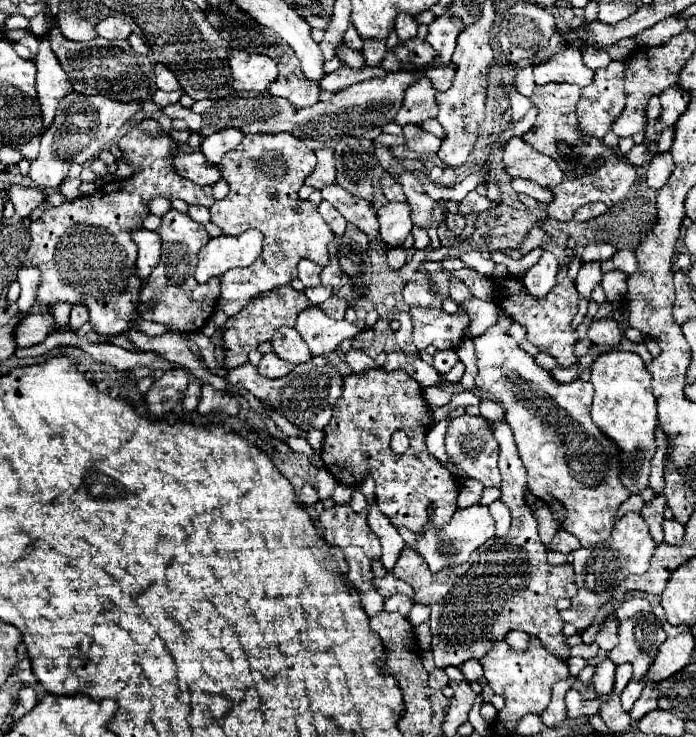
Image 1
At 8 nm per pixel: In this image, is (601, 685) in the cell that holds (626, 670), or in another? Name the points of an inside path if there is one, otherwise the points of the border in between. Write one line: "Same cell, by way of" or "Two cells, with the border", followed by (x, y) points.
Two cells, with the border (613, 692), (617, 666)

